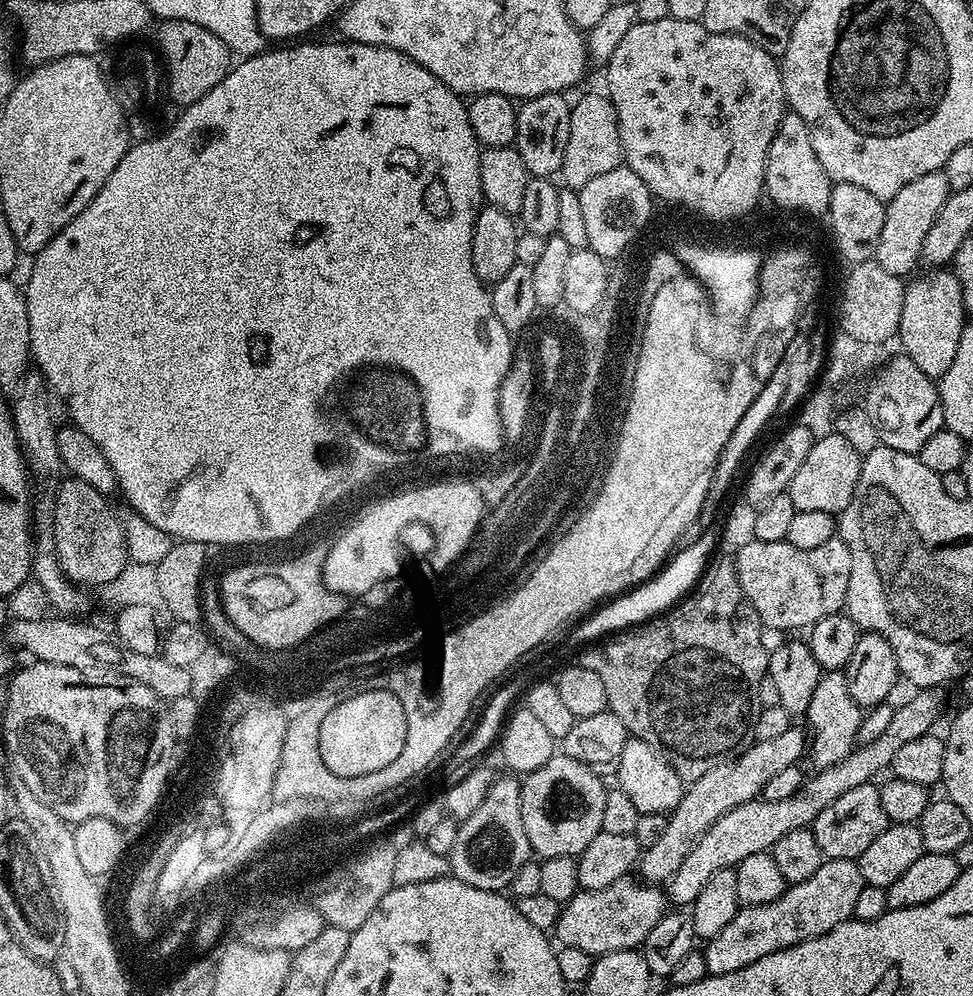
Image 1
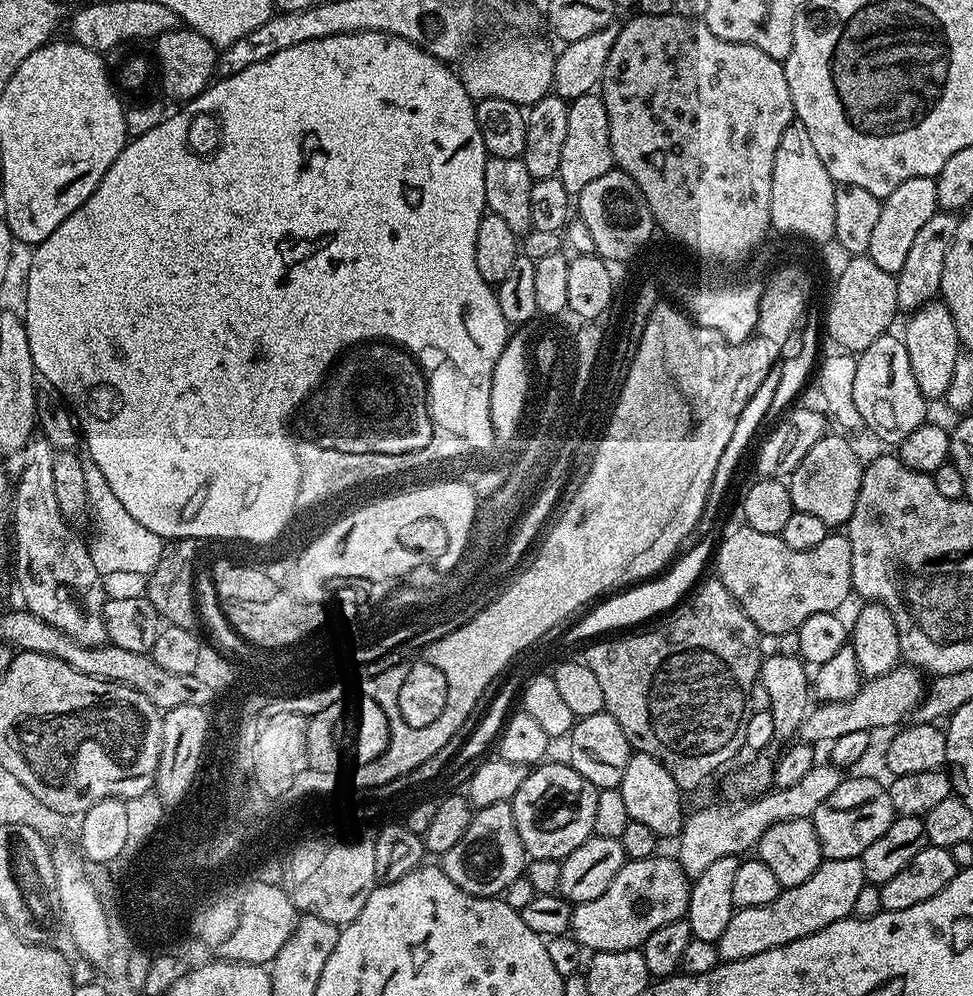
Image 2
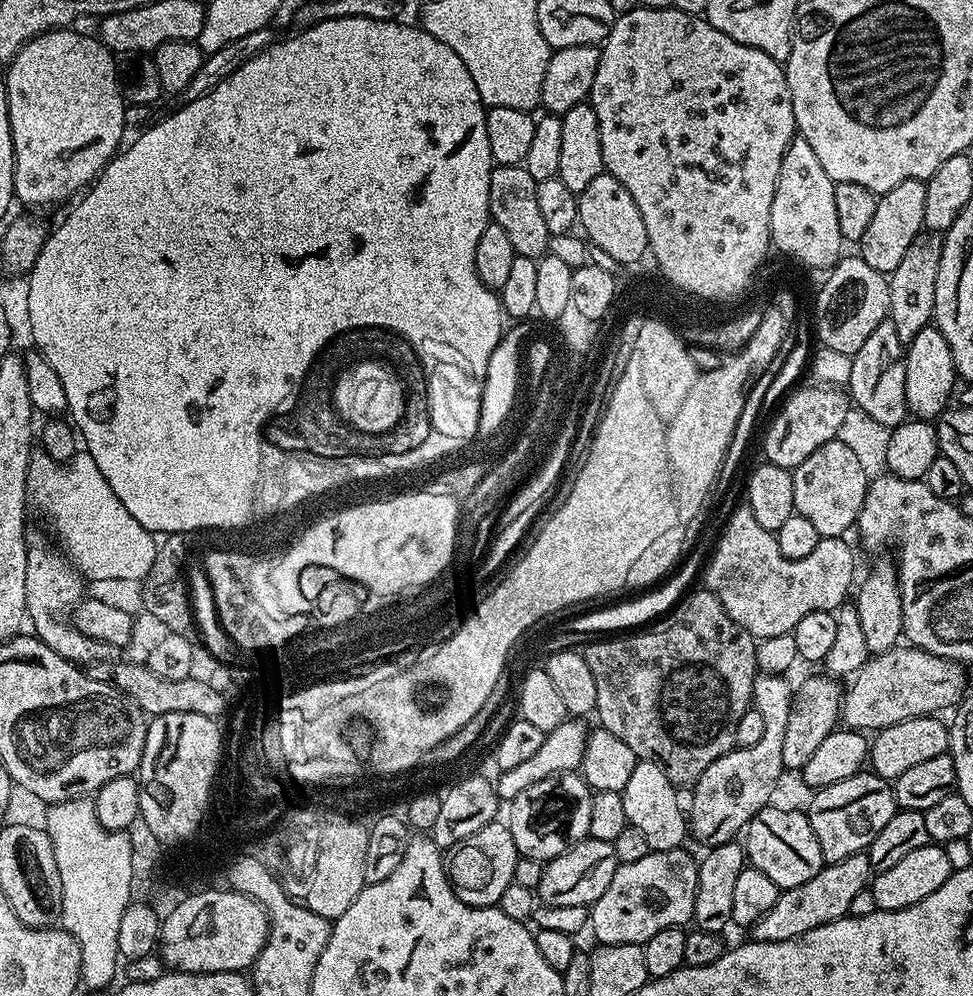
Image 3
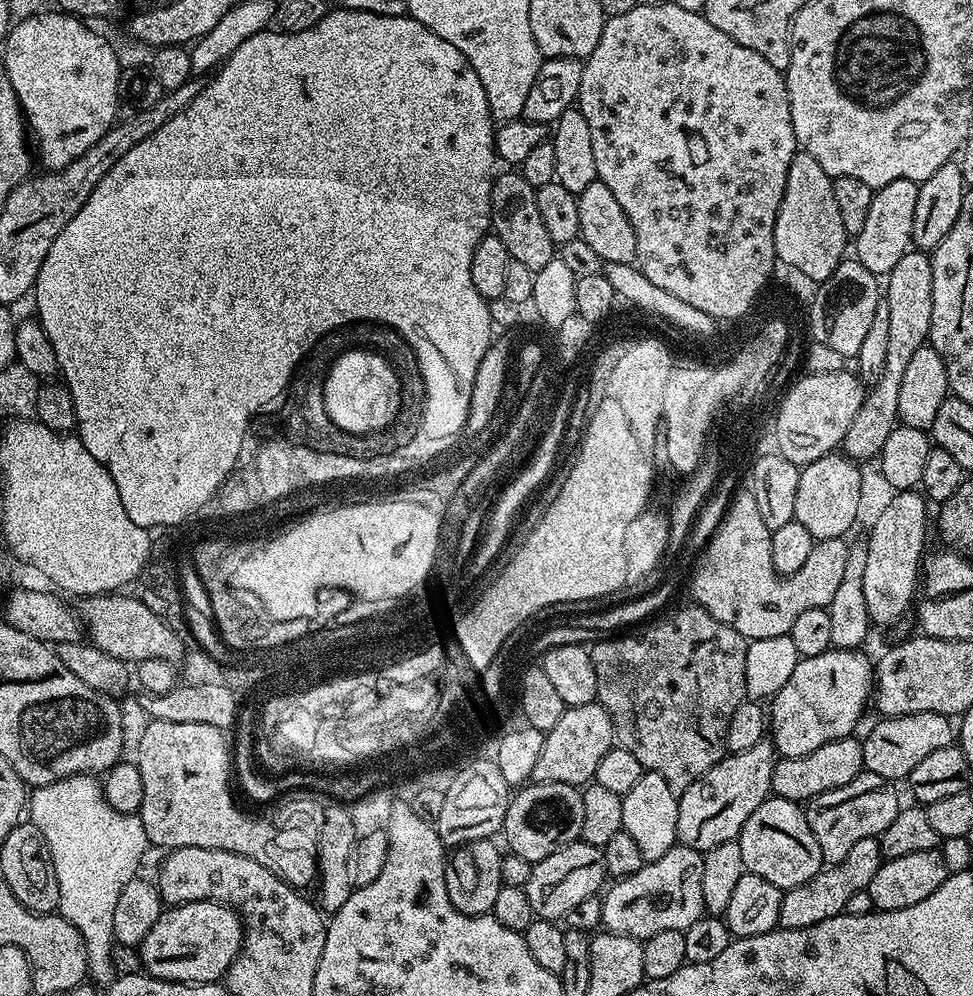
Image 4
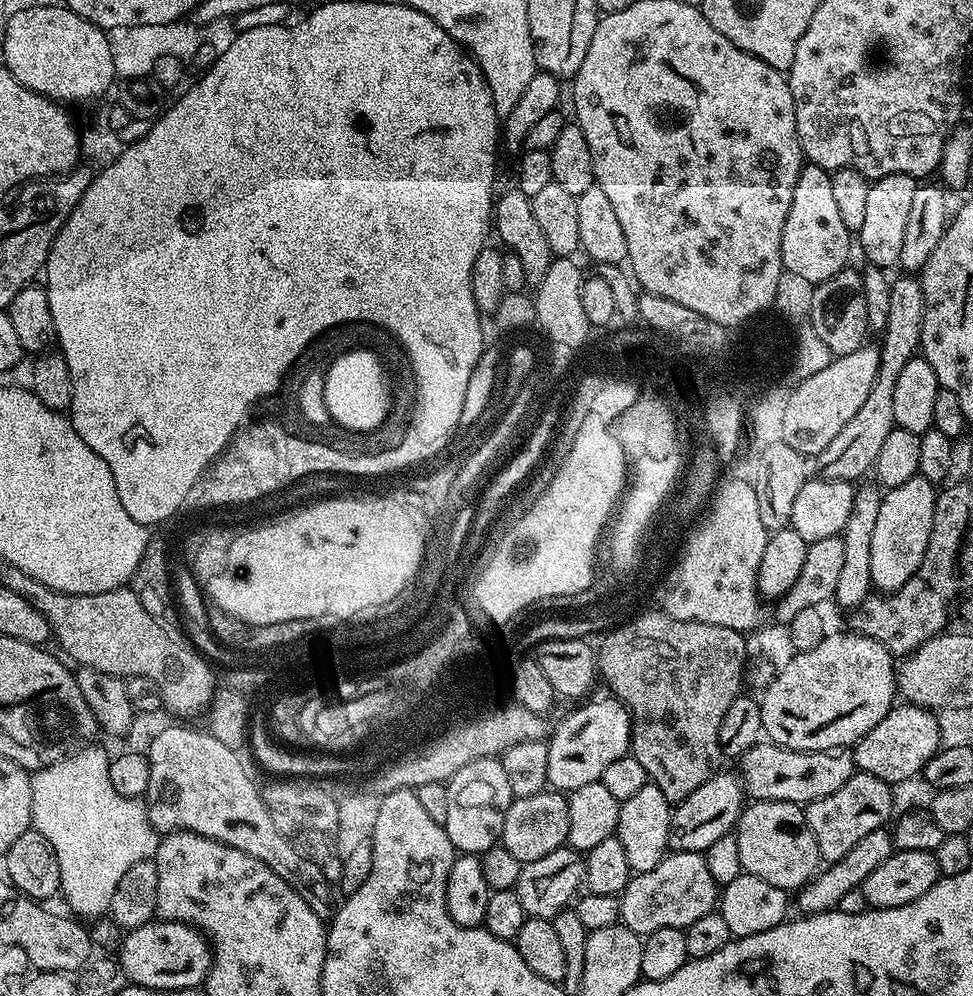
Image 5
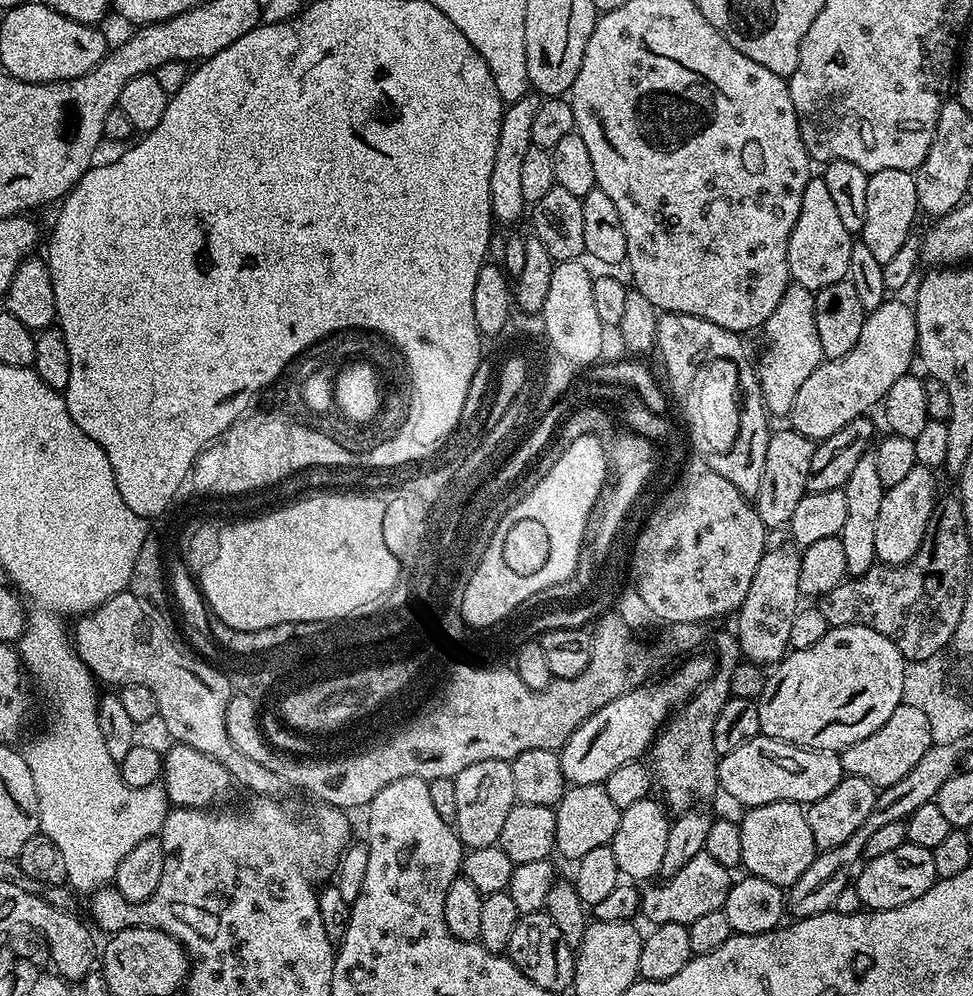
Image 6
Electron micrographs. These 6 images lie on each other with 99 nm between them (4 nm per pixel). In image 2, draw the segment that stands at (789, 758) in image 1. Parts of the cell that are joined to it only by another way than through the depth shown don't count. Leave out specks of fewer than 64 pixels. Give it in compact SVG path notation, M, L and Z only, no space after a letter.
M898 666L890 670L890 674L882 674L873 680L865 679L854 698L830 704L821 703L816 706L820 708L813 707L802 722L798 733L799 739L805 744L816 746L819 745L819 740L831 742L846 734L854 734L854 730L872 732L877 730L876 728L895 729L915 713L925 691L926 680L919 668Z

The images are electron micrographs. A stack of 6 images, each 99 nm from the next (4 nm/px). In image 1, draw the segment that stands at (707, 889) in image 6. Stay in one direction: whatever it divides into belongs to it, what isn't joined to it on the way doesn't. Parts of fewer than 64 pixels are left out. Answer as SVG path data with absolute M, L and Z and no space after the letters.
M625 878L602 890L577 891L561 907L554 936L557 941L561 940L559 943L563 947L586 950L586 954L594 958L614 950L639 949L646 934L658 926L665 911L666 896L657 885L646 884L636 878Z

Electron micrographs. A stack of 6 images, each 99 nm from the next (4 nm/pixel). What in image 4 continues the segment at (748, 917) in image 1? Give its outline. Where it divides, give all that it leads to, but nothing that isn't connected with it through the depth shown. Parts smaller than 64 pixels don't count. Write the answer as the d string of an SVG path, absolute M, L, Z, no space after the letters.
M875 836L862 838L862 842L857 842L850 854L842 858L842 862L821 867L820 872L810 878L810 882L802 882L802 886L794 886L783 893L779 927L798 930L841 915L853 894L868 889L884 861L879 839Z

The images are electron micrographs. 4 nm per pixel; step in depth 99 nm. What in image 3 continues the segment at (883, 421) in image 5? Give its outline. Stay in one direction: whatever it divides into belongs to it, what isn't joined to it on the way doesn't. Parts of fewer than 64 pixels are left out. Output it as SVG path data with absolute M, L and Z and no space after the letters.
M927 230L910 242L902 262L898 262L898 270L888 276L890 286L890 310L888 319L894 322L894 330L900 341L908 345L918 334L918 330L929 327L933 323L934 286L938 282L938 262L942 258L943 239L937 233Z

